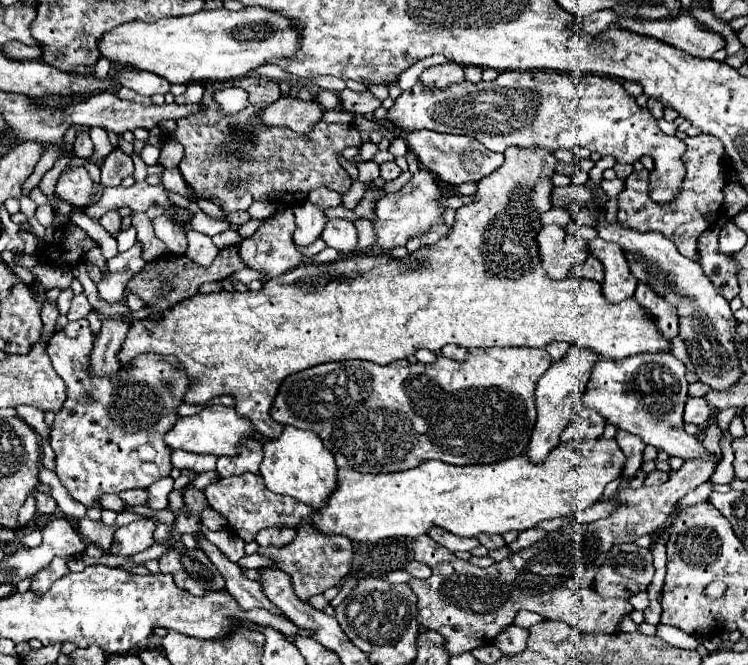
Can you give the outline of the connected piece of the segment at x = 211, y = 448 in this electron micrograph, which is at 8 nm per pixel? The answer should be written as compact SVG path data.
M215 404L203 408L195 416L185 416L177 418L175 428L165 434L165 444L169 444L173 450L181 448L193 454L215 454L215 456L233 456L239 454L237 446L245 442L247 438L255 438L255 426L251 424L249 418L243 418L237 414L235 408Z

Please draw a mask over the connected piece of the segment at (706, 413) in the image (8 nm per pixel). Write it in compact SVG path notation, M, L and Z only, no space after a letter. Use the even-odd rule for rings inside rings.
M689 398L685 404L685 422L703 426L711 418L711 406L705 402L705 398Z

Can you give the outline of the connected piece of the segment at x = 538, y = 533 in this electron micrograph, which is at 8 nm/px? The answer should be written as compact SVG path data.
M541 528L523 530L523 532L517 536L517 540L509 544L509 548L511 548L513 552L517 552L517 550L521 550L521 548L527 548L527 546L531 546L531 544L535 544L535 542L543 540L545 536L547 536L547 532L545 532L545 530L541 530Z

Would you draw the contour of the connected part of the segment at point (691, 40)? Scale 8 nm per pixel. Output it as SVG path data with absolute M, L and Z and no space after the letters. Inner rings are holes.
M681 14L673 18L673 22L657 22L657 20L633 20L619 16L615 20L619 28L631 30L635 34L657 38L677 50L699 58L711 58L717 50L725 48L725 42L719 34L701 30L697 22L689 14Z

